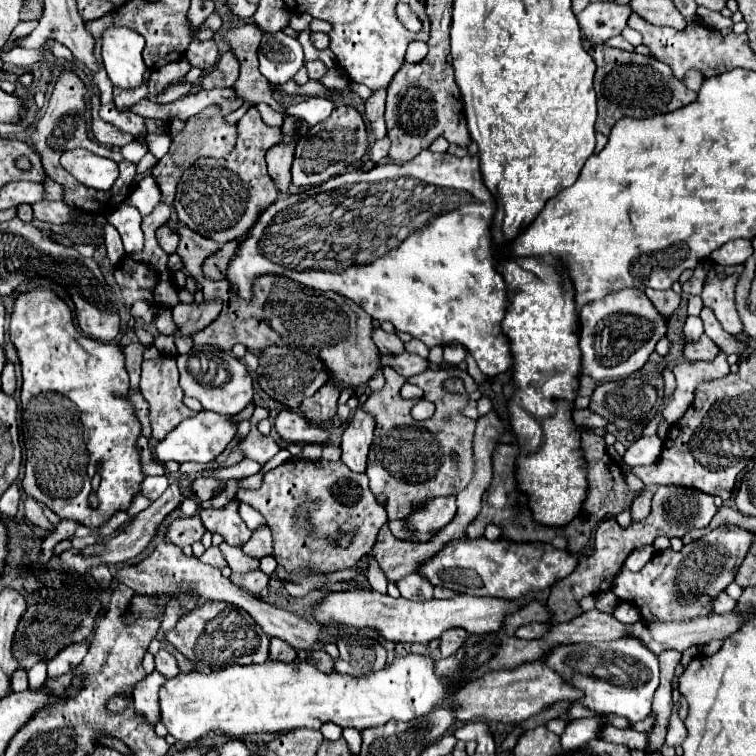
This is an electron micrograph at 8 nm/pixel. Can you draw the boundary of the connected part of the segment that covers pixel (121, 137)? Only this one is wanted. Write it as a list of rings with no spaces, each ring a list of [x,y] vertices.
[[[93,95],[91,97],[91,113],[93,113],[93,125],[91,125],[91,129],[93,129],[95,139],[101,145],[113,145],[113,147],[121,147],[121,145],[131,143],[133,137],[127,135],[127,133],[123,133],[123,131],[119,131],[111,123],[103,121],[99,117],[99,109],[101,109],[101,99],[99,99],[99,95]]]

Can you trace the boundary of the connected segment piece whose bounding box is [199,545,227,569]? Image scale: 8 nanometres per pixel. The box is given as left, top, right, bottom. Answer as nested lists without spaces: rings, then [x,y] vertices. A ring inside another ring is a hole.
[[[209,547],[209,549],[205,549],[205,553],[199,557],[203,563],[209,563],[209,565],[213,565],[213,567],[217,567],[217,569],[223,569],[227,563],[225,563],[225,559],[223,559],[223,555],[221,555],[221,551],[217,549],[217,547]]]

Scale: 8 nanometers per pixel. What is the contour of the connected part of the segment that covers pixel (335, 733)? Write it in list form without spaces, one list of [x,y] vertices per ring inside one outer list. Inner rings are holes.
[[[323,723],[323,727],[319,729],[321,731],[321,735],[323,735],[323,739],[329,739],[329,741],[335,741],[335,739],[339,739],[341,737],[341,727],[339,725],[333,725],[333,723]]]

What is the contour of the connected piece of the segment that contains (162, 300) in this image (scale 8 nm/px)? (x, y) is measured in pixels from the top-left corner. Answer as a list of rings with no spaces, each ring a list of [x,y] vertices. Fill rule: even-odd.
[[[159,203],[147,217],[143,217],[143,233],[145,233],[145,249],[141,253],[131,253],[127,255],[127,259],[123,259],[117,269],[115,269],[115,281],[117,285],[121,287],[121,293],[123,293],[123,299],[125,299],[125,305],[133,305],[135,301],[143,299],[155,307],[161,307],[161,305],[169,305],[169,307],[175,307],[179,301],[177,301],[177,287],[173,283],[173,277],[171,277],[171,271],[167,267],[167,253],[159,247],[157,239],[155,239],[155,229],[165,225],[167,219],[171,217],[171,211],[173,207],[167,205],[167,203]]]

